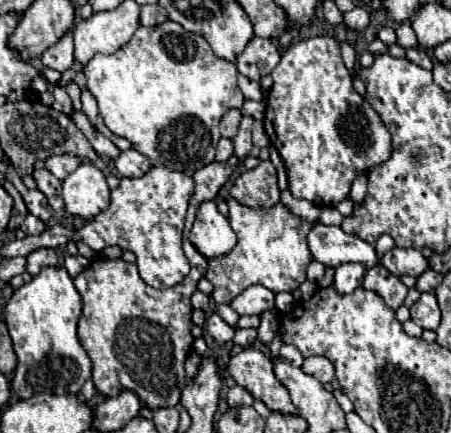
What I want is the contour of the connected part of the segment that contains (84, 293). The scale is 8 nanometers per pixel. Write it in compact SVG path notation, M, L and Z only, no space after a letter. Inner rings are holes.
M231 156L225 164L213 162L193 174L195 194L189 200L183 230L183 250L191 262L191 272L181 284L169 290L149 288L141 280L137 266L127 264L121 258L97 258L75 278L77 290L83 298L83 314L79 318L77 334L81 346L87 350L93 362L93 382L101 394L113 396L121 390L133 390L141 402L153 410L179 404L181 390L185 388L183 364L193 344L191 294L197 290L197 282L205 276L207 270L207 260L189 242L189 230L199 206L207 200L215 200L219 188L227 182L237 164L237 158Z

